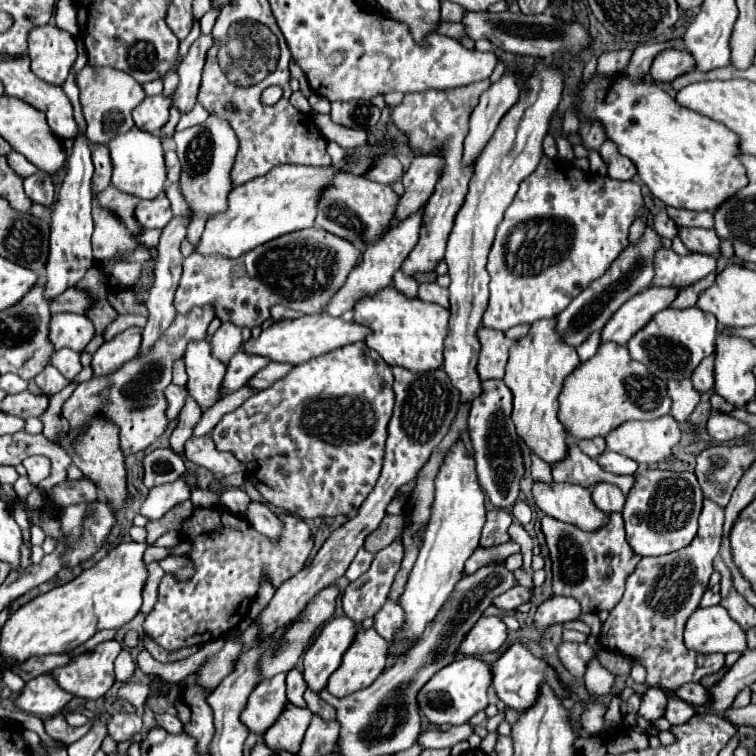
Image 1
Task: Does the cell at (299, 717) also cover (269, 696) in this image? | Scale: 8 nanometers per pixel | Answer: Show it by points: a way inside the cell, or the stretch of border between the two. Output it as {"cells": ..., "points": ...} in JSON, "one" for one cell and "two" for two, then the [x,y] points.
{"cells":"two","points":[[263,735],[279,719],[279,716],[281,716],[281,714],[285,711],[285,708],[287,707],[288,703]]}

